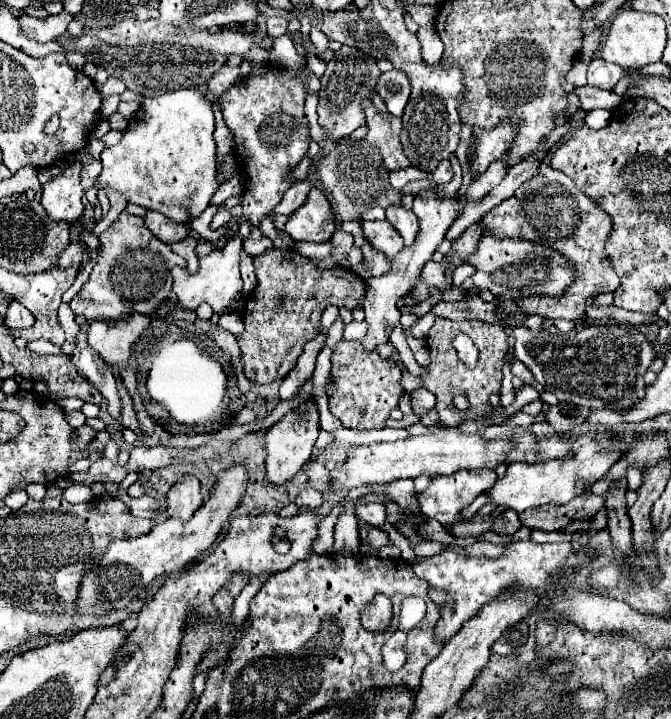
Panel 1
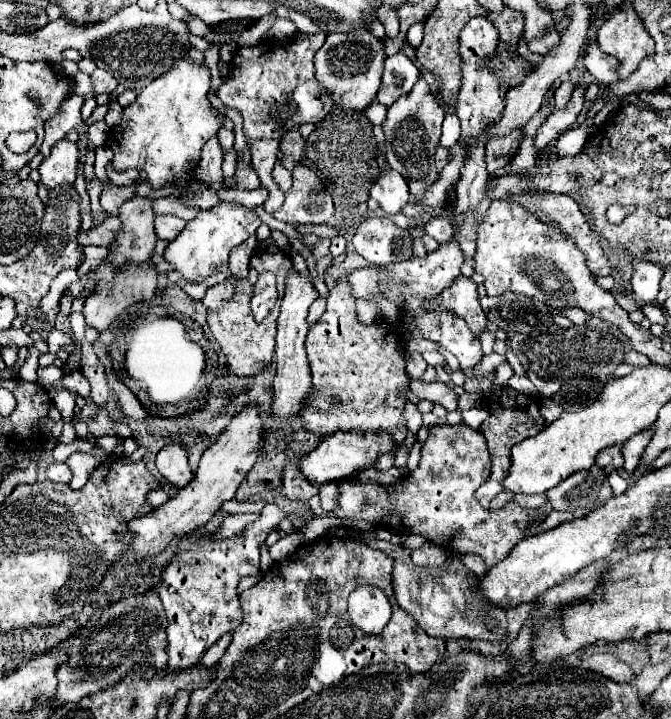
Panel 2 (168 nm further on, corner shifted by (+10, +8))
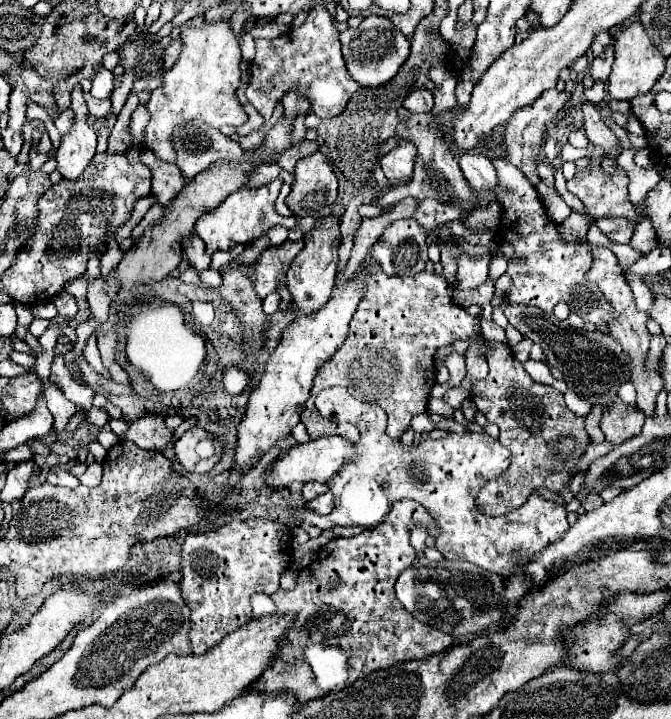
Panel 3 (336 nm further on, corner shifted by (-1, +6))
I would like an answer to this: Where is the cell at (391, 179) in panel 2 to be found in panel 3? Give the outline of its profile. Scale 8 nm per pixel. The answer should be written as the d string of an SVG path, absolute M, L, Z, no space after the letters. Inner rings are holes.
M402 142L396 150L392 150L390 154L386 154L380 160L382 172L388 178L390 186L402 186L402 184L410 184L412 180L412 164L414 164L414 146L410 142Z

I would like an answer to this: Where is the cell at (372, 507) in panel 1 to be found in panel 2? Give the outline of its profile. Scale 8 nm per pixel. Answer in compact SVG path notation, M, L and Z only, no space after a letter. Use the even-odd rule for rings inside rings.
M327 482L319 486L319 498L321 498L321 508L323 512L333 512L333 508L337 508L337 484L335 482Z

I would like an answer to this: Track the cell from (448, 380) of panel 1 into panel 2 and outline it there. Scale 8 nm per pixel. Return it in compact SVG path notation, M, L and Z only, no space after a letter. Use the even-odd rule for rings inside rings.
M457 276L453 284L445 288L445 292L441 292L441 296L437 296L437 300L433 300L431 304L441 304L453 314L467 320L475 336L479 336L479 332L487 328L487 316L477 298L477 284L471 278Z

